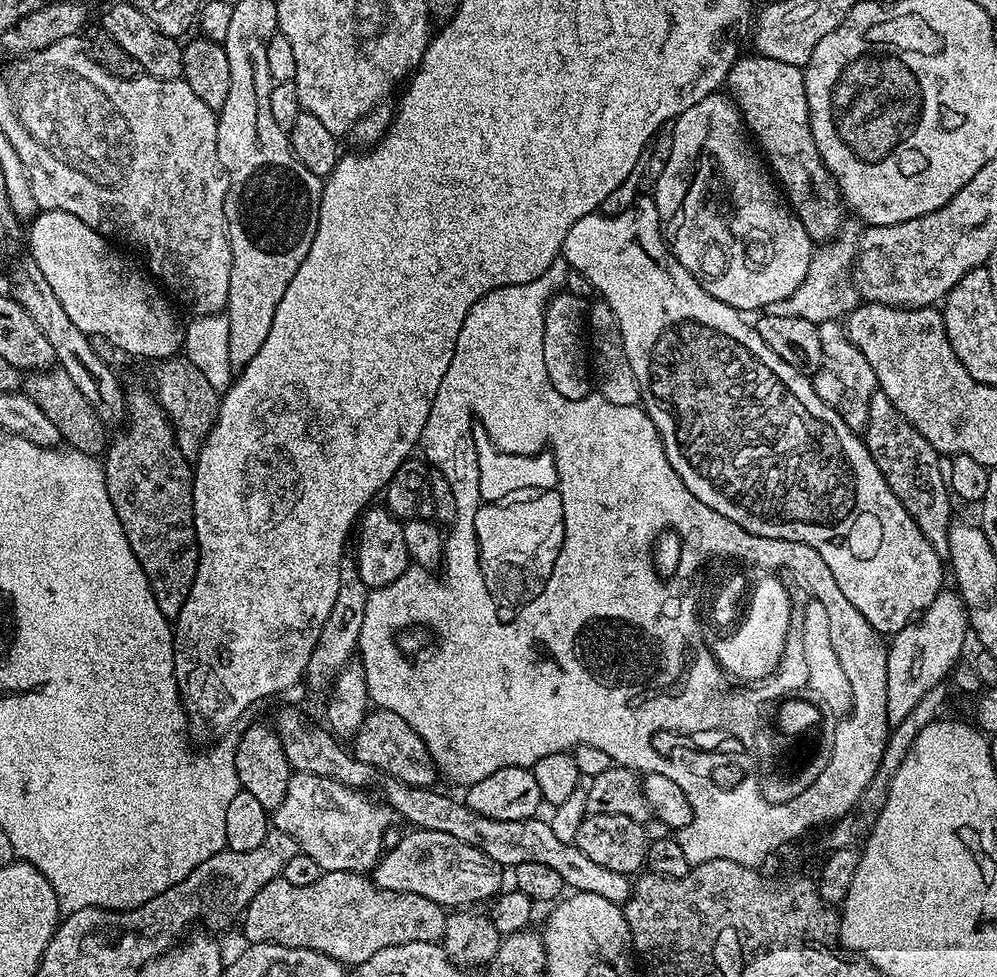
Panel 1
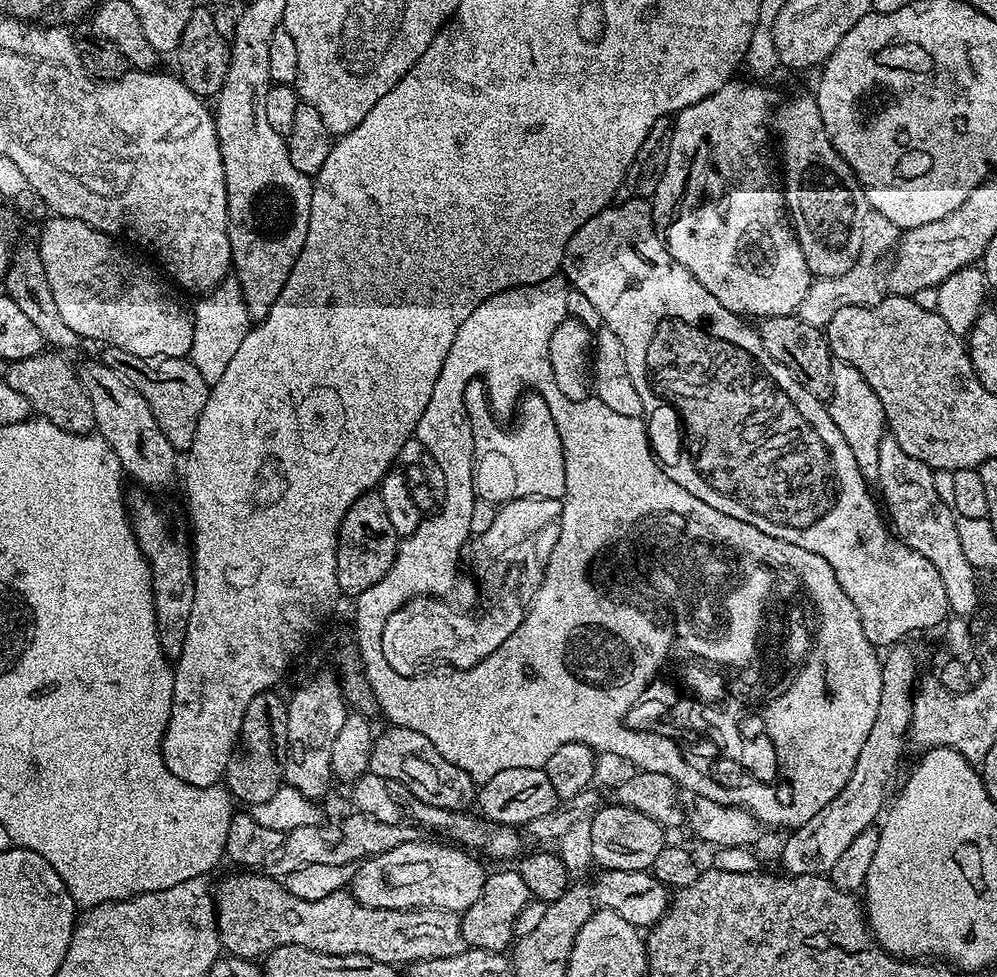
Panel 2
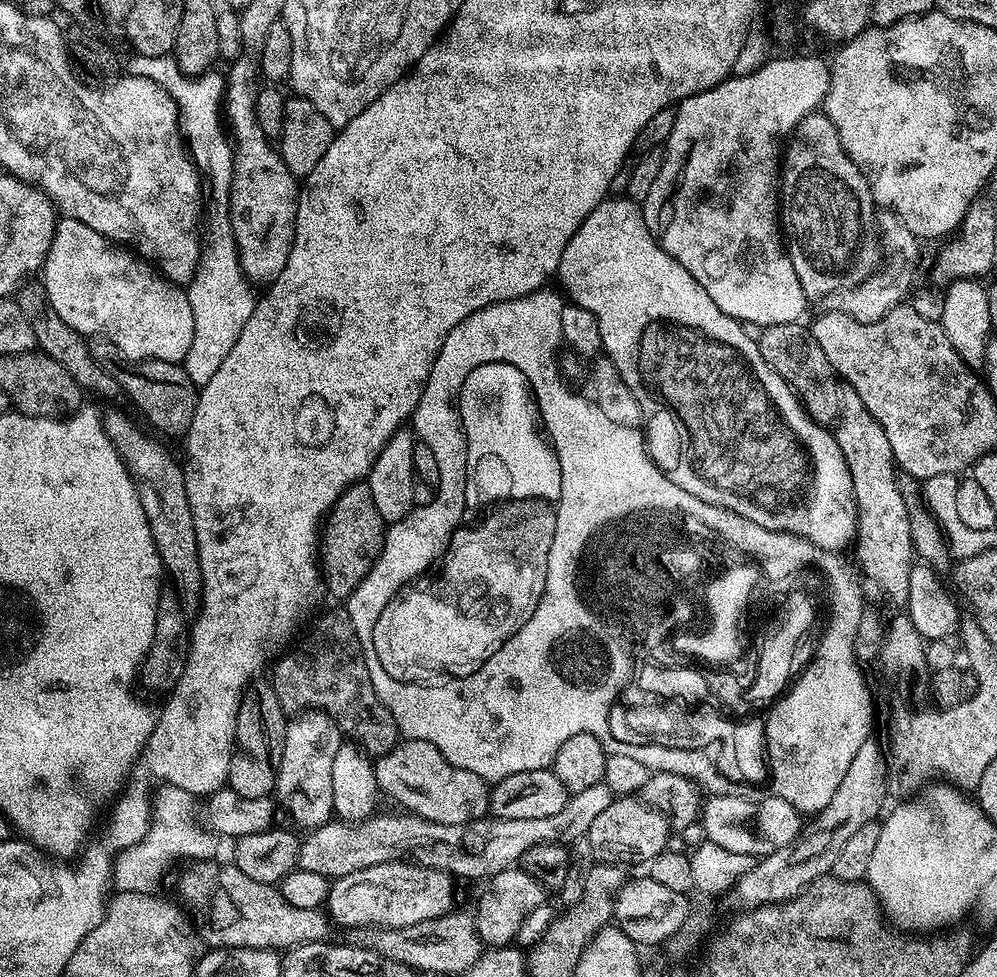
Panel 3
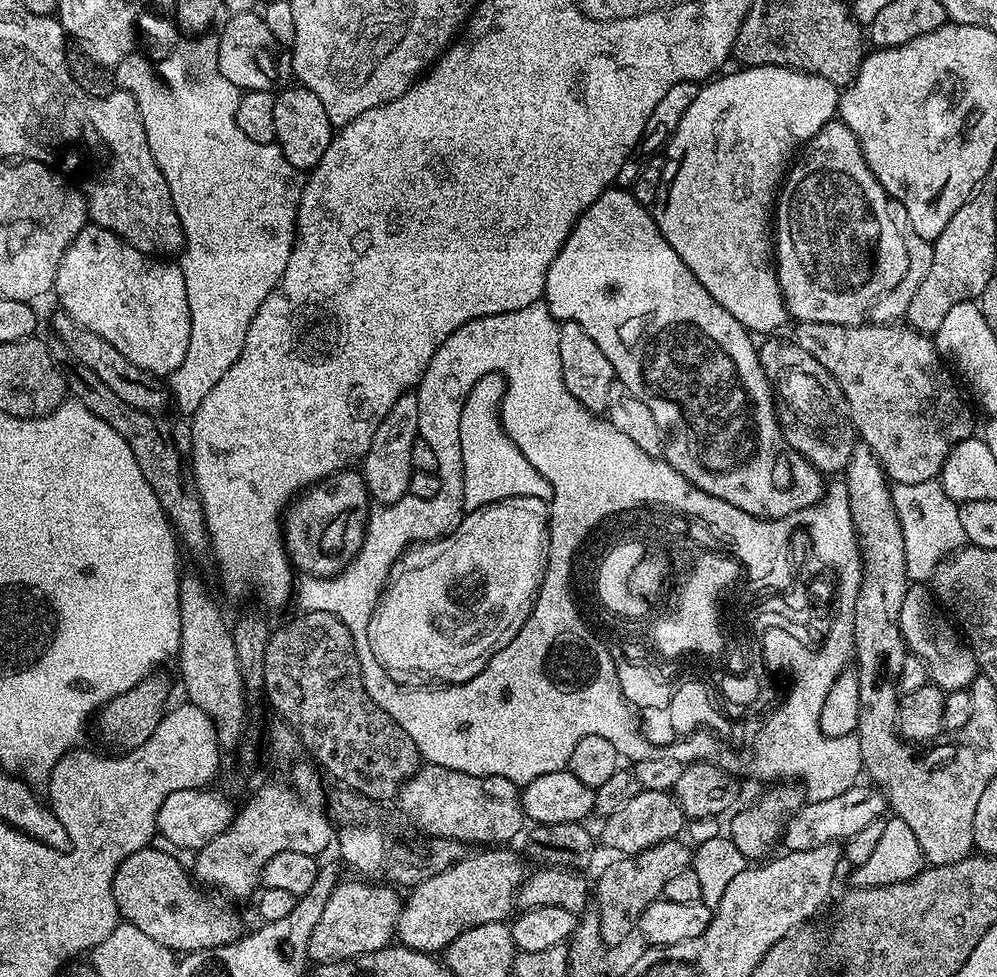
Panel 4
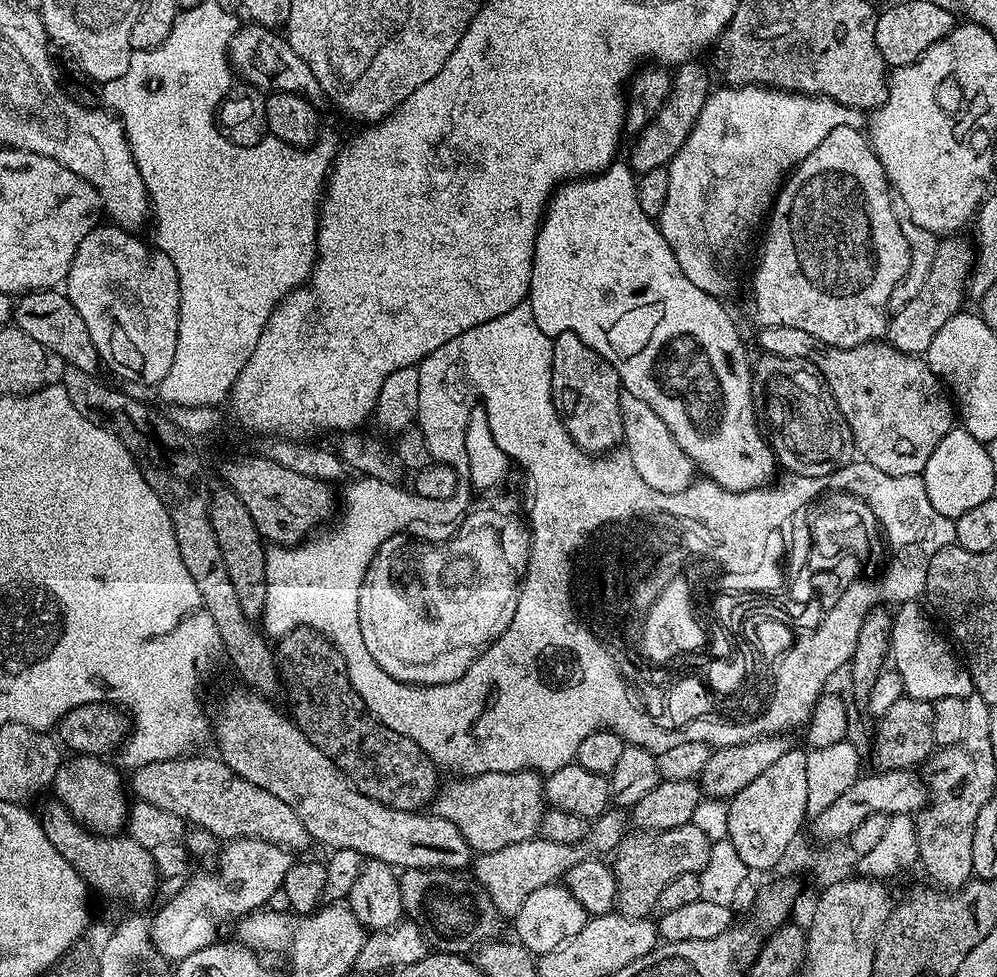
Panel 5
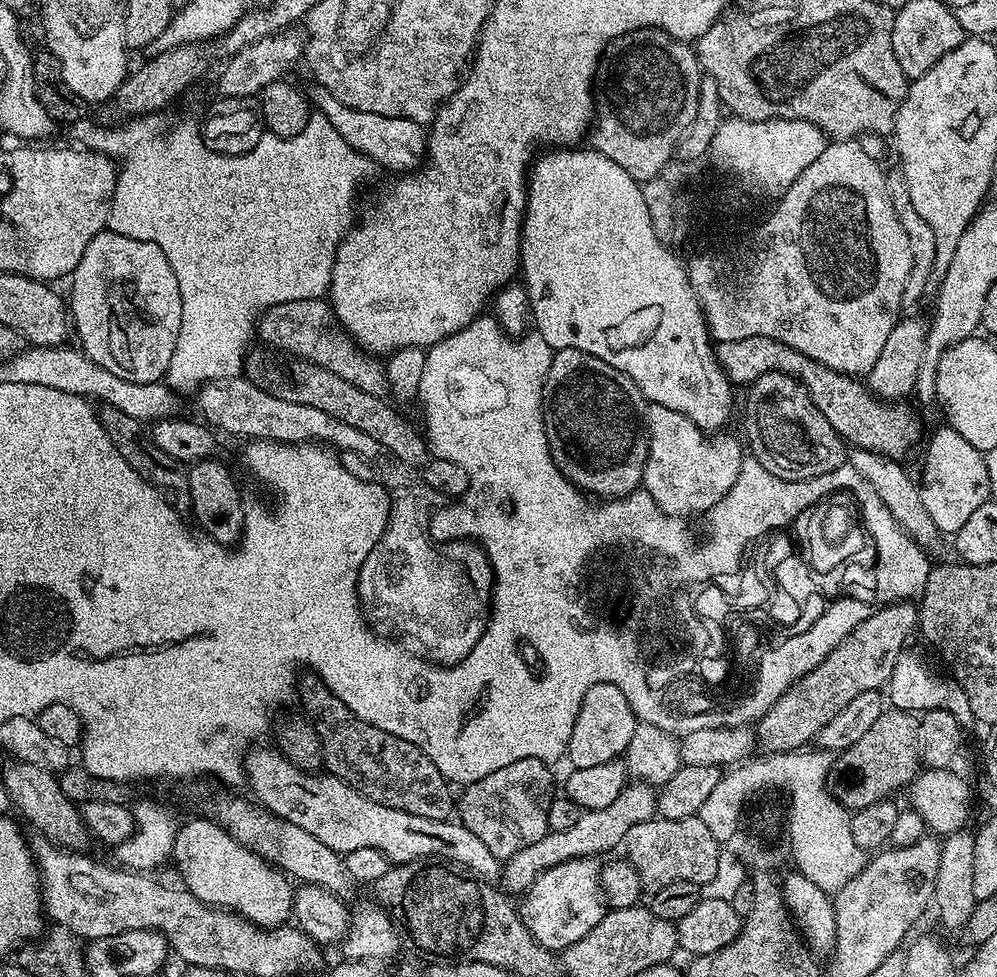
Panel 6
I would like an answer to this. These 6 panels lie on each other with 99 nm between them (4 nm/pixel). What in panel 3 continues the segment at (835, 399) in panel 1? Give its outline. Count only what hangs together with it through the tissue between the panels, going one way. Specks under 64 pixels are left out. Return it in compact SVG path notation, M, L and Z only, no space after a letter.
M848 402L840 414L834 435L842 450L842 458L846 458L852 493L856 499L854 548L856 544L856 560L860 563L859 575L863 587L865 584L874 595L881 596L892 604L907 605L914 567L914 522L908 517L904 492L896 485L898 469L890 450L890 441L886 438L886 430L882 430L880 423L868 413L863 404Z

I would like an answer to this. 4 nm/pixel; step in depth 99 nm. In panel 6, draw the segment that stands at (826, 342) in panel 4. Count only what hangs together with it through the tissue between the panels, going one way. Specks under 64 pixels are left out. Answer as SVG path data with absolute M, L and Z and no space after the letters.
M755 336L742 338L734 342L719 341L715 345L716 361L724 367L733 385L751 386L762 374L781 372L794 377L804 385L809 398L822 410L826 422L834 426L834 430L849 445L865 448L868 452L876 452L879 456L889 456L899 461L920 440L920 424L916 416L904 402L889 402L877 398L870 391L867 383L855 376L846 376L838 370L830 370L830 366L822 366L822 362L811 360L806 354L778 342L774 338Z

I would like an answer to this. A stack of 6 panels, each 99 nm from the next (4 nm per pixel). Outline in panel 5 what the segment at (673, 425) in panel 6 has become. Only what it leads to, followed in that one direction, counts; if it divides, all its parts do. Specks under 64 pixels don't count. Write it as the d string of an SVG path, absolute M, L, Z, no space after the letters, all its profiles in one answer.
M621 391L620 409L622 410L622 422L624 426L624 443L629 458L634 462L634 470L654 490L663 492L686 492L694 482L694 465L692 460L678 446L678 442L670 434L666 422L642 402L642 398L634 398L634 394Z

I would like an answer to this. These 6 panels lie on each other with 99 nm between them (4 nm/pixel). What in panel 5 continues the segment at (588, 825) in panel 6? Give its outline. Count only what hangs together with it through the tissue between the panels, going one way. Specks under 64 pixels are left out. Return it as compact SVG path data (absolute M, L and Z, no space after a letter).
M609 810L603 816L597 816L589 827L588 839L583 844L563 844L533 838L514 842L514 846L502 846L502 850L482 852L475 857L471 865L471 875L490 894L490 902L494 902L497 913L504 918L514 918L518 910L522 910L522 902L534 894L534 890L542 890L542 886L563 881L570 866L578 866L578 862L589 859L590 853L615 853L616 847L626 835L626 816L623 811Z

